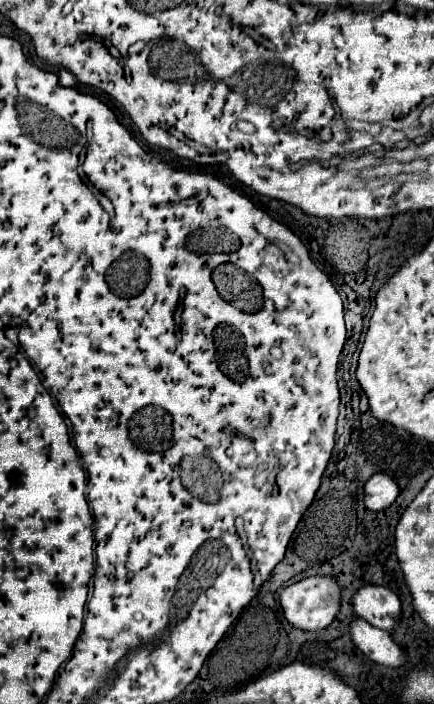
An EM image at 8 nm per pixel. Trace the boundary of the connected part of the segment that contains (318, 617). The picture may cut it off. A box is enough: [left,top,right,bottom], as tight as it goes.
[281,576,341,630]

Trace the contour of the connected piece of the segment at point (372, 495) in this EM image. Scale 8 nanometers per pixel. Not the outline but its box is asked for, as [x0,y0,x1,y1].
[365,472,401,512]

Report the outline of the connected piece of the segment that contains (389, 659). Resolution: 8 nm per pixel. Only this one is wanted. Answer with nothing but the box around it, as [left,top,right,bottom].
[351,618,407,668]

